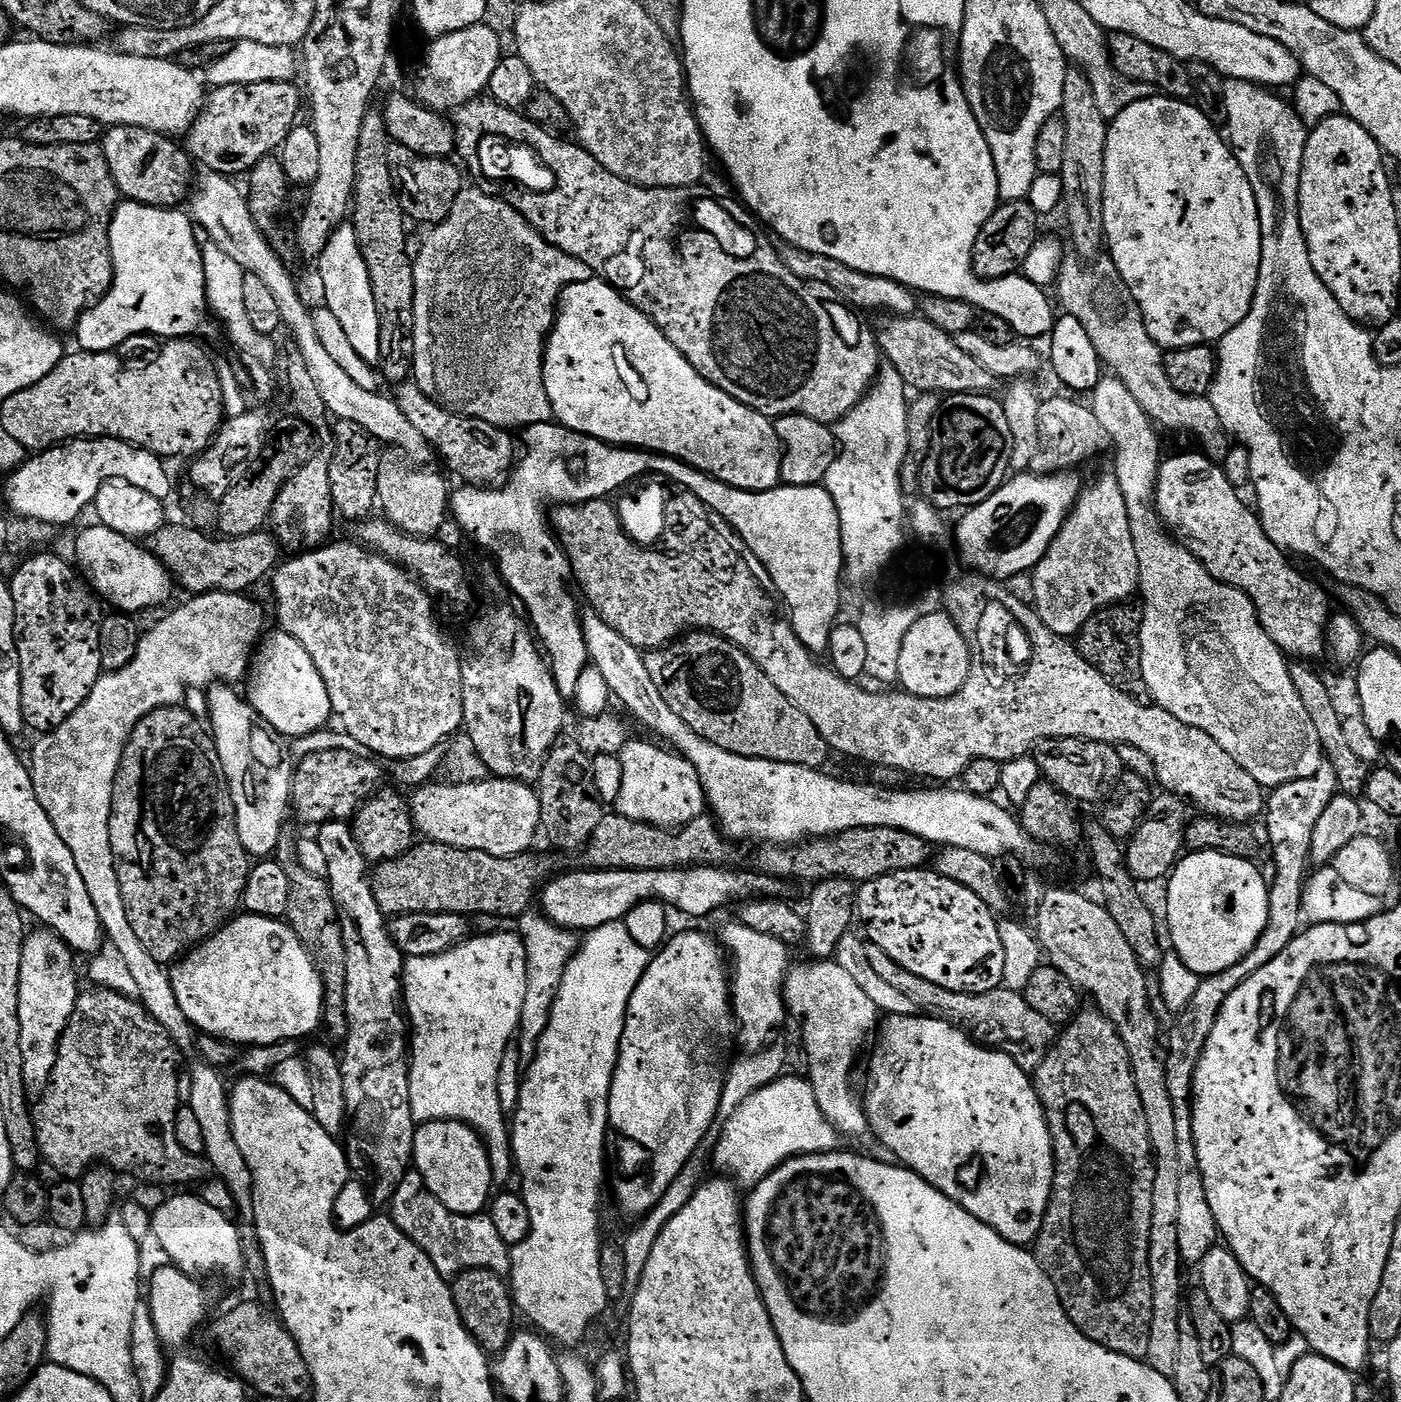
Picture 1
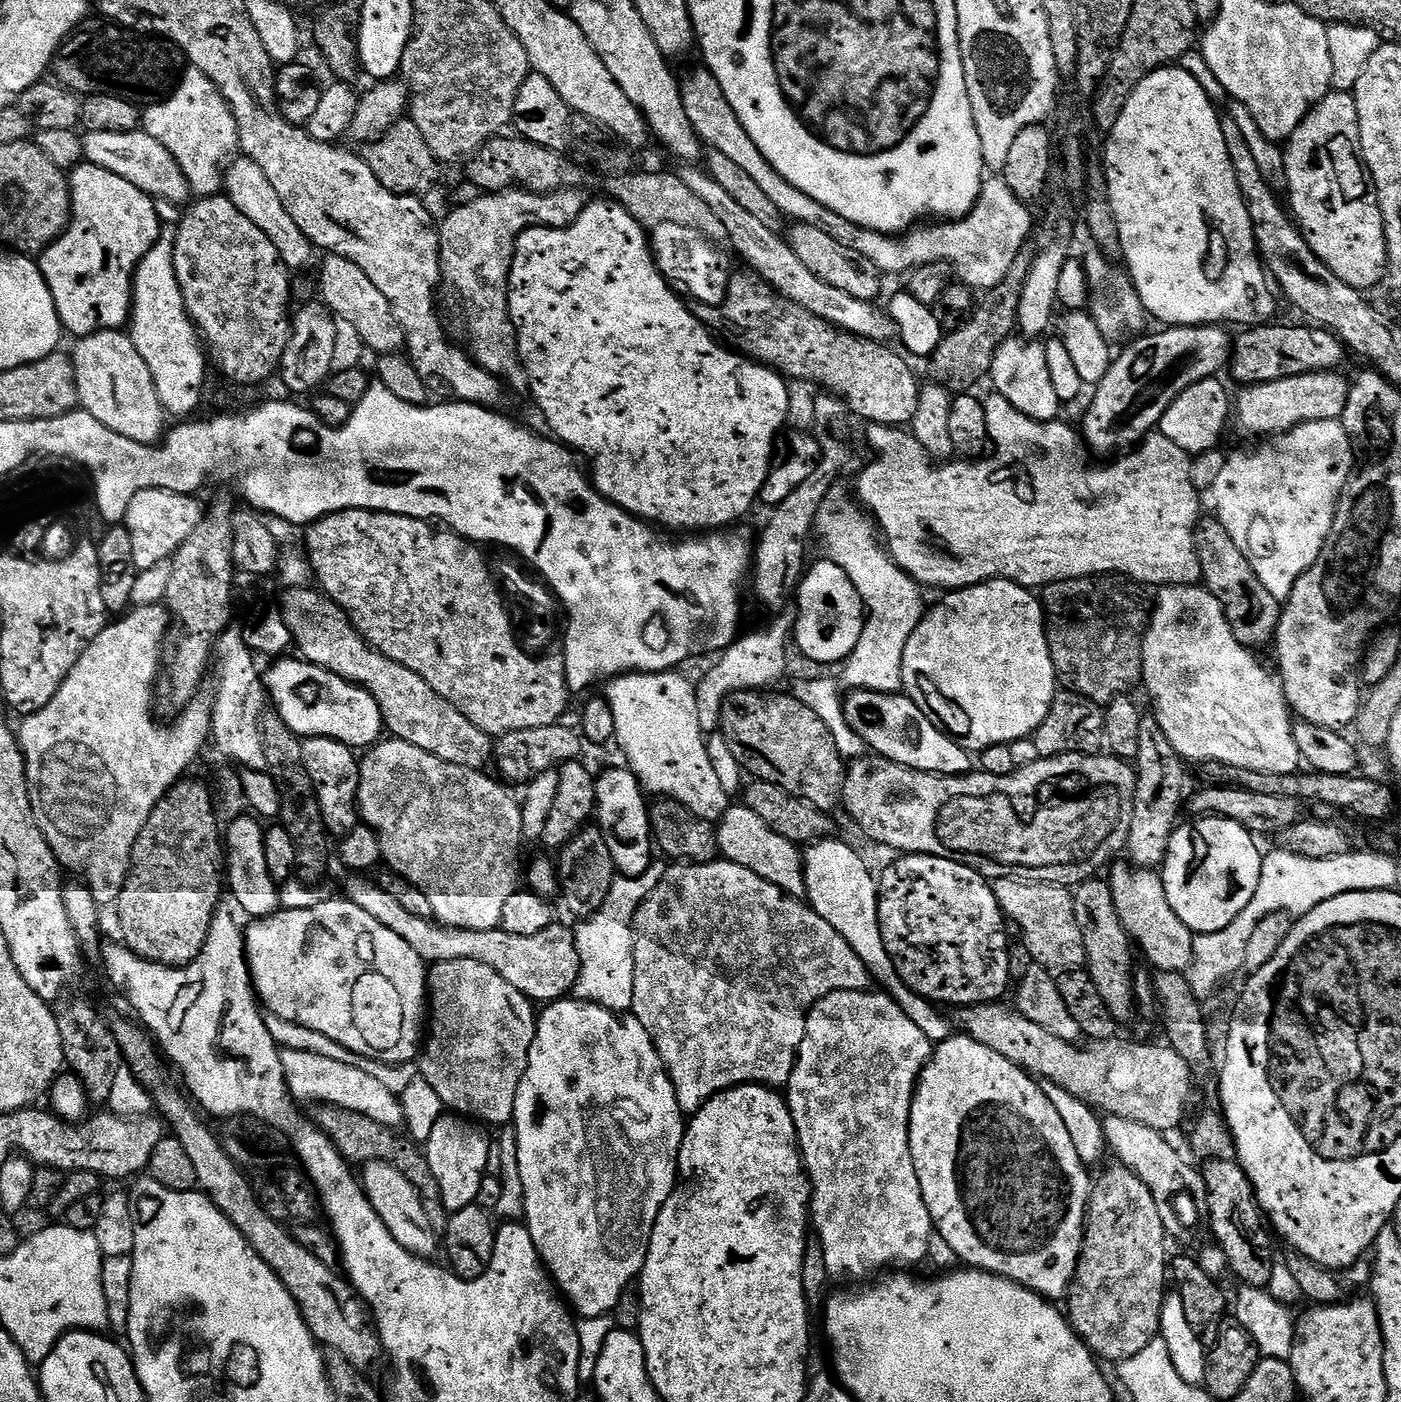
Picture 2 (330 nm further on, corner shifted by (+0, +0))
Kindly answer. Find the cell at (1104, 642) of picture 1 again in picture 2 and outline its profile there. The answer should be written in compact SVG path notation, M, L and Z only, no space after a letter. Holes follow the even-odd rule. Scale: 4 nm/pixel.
M1115 574L1059 580L1043 589L1048 645L1061 685L1101 706L1129 695L1133 691L1131 688L1141 687L1144 678L1144 633L1150 619L1150 608L1144 605L1144 596L1140 592L1143 592L1141 585Z

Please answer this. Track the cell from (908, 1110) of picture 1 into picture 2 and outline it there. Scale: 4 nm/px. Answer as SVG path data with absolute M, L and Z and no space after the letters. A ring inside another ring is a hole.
M954 1034L946 1042L935 1045L932 1057L929 1058L928 1064L924 1068L924 1073L920 1076L920 1083L916 1085L916 1097L912 1100L912 1113L910 1114L910 1154L914 1158L914 1170L918 1170L918 1182L922 1186L922 1198L926 1202L926 1210L930 1210L930 1218L932 1226L937 1237L944 1239L944 1244L957 1256L960 1260L965 1260L967 1267L972 1270L982 1272L993 1272L996 1276L1004 1276L1008 1280L1012 1280L1015 1284L1021 1284L1024 1288L1028 1288L1031 1292L1037 1292L1049 1302L1060 1302L1067 1297L1068 1290L1072 1286L1072 1280L1076 1277L1076 1267L1080 1261L1080 1251L1084 1245L1084 1229L1088 1219L1088 1201L1092 1198L1092 1189L1094 1187L1093 1177L1088 1177L1089 1169L1084 1164L1082 1158L1078 1156L1078 1151L1075 1150L1073 1142L1070 1140L1069 1131L1066 1130L1066 1125L1062 1122L1062 1118L1058 1116L1051 1102L1046 1098L1046 1094L1039 1088L1037 1081L1033 1079L1024 1069L1019 1068L1014 1062L1010 1062L1006 1058L1002 1058L1002 1054L998 1054L994 1050L990 1050L990 1046L982 1046L982 1042L974 1042L974 1038L963 1034Z

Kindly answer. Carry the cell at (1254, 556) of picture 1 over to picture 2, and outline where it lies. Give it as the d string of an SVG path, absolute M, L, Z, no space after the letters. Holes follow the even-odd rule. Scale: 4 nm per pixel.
M992 394L992 397L987 397L984 400L984 409L988 423L988 439L994 445L994 451L979 462L969 462L967 459L960 458L955 462L935 464L932 457L928 455L928 451L922 446L922 442L918 442L918 438L914 438L911 431L890 424L867 425L868 444L876 451L876 457L873 458L872 465L861 474L860 481L856 484L856 492L860 495L861 500L859 503L867 509L873 521L878 525L879 535L882 537L888 553L892 556L892 561L906 575L911 576L917 584L921 586L929 584L932 588L944 588L940 590L955 590L969 588L975 584L984 584L988 580L1002 579L1012 580L1015 584L1020 584L1029 590L1040 590L1047 585L1056 584L1059 580L1077 580L1083 576L1097 574L1115 574L1141 586L1147 586L1147 584L1156 584L1155 586L1199 585L1201 583L1195 536L1197 524L1202 519L1202 512L1200 512L1200 496L1196 493L1195 486L1191 484L1192 462L1194 460L1186 450L1176 446L1170 438L1161 434L1152 434L1135 450L1105 463L1108 464L1105 468L1092 468L1089 472L1084 472L1083 466L1080 465L1081 433L1077 429L1075 432L1070 425L1063 424L1063 419L1035 420L1034 418L1026 418L1026 414L1014 410L1014 406L1010 406L1010 402L1006 402L1006 398L1002 398L998 394Z

